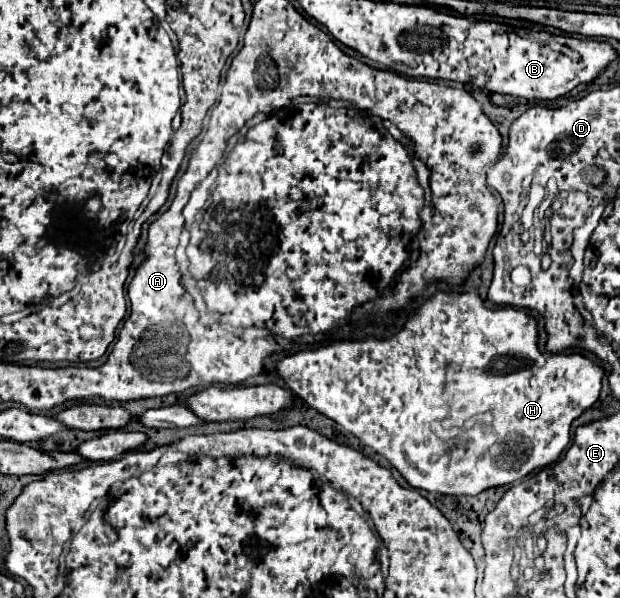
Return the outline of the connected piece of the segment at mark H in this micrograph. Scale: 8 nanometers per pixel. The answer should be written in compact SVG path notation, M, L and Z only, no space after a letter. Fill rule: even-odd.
M475 291L463 293L463 295L445 295L445 293L435 293L427 303L435 303L431 307L425 307L421 311L411 313L407 319L405 327L395 333L393 337L385 341L377 339L363 339L363 341L341 341L333 343L329 347L319 347L313 351L301 351L291 357L285 357L283 361L277 363L279 375L285 379L289 389L307 401L313 409L319 413L327 415L341 427L345 427L349 433L359 437L365 445L373 447L377 453L387 457L391 465L409 481L411 487L415 489L425 489L425 491L435 491L435 493L445 493L445 495L477 495L489 487L497 485L511 485L525 475L529 475L535 469L543 469L551 463L555 463L563 449L571 441L571 423L577 419L585 409L589 409L601 391L601 379L603 379L603 369L589 361L583 355L543 355L537 349L537 323L535 319L527 317L525 311L513 309L513 307L501 307L501 309L489 309L485 303L479 299ZM433 423L441 423L441 431L433 429Z

